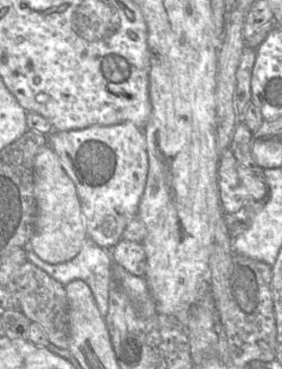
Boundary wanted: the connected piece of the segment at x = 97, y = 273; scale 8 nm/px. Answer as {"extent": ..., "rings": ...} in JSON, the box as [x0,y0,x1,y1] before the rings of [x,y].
{"extent":[26,237,114,317],"rings":[[[87,237],[77,256],[63,263],[47,263],[29,248],[26,248],[26,257],[30,263],[45,271],[62,286],[73,280],[85,282],[92,291],[101,315],[104,317],[107,314],[114,263],[110,251],[102,249],[90,237]]]}

